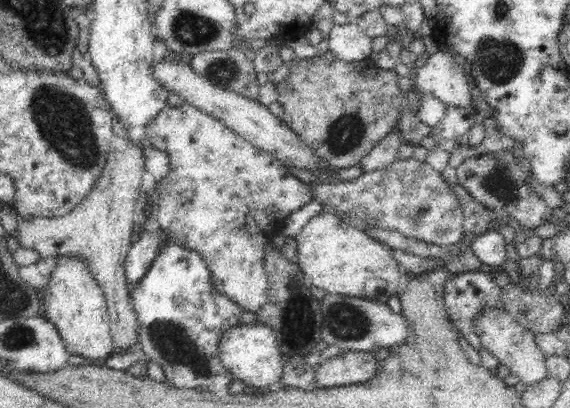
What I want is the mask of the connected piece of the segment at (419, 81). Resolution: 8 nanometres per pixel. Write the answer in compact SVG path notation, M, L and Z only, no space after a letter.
M438 49L430 54L426 64L417 69L414 83L423 93L432 94L447 107L476 109L466 71L450 51Z

